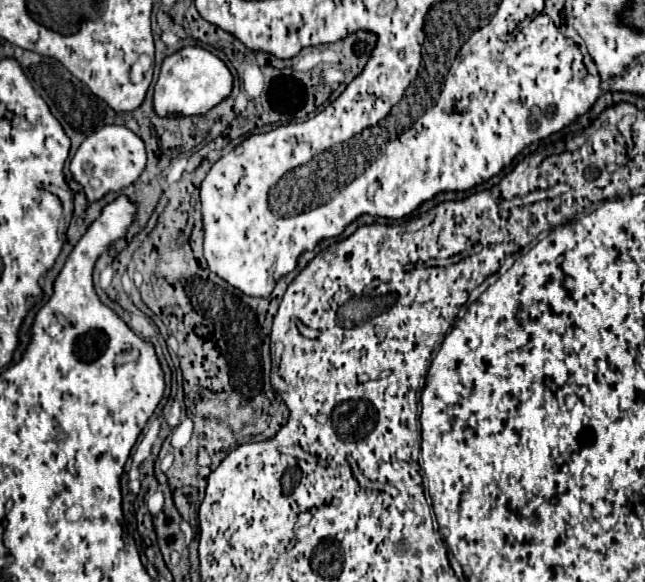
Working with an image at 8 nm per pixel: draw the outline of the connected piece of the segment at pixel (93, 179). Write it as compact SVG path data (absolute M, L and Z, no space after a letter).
M105 125L81 143L77 157L71 161L71 173L85 187L87 199L97 201L109 191L121 191L131 185L143 173L145 161L145 143L139 135L125 125Z

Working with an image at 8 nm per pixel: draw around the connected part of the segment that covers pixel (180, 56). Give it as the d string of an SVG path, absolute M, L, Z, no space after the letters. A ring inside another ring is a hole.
M183 47L181 51L169 55L161 65L161 73L153 93L155 113L161 117L203 115L215 105L219 105L223 99L227 99L231 87L233 87L233 75L217 55L201 47Z

